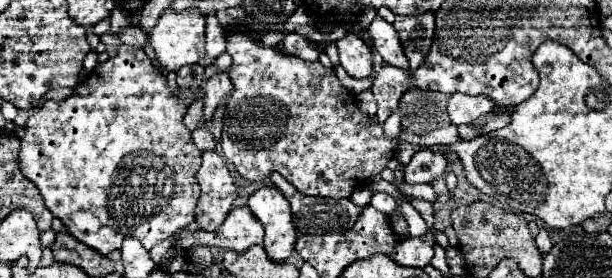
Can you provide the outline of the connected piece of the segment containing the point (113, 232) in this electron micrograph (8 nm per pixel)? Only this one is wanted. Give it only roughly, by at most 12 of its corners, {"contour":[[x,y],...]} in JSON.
{"contour":[[143,49],[29,117],[23,175],[101,255],[195,221],[201,151]]}

